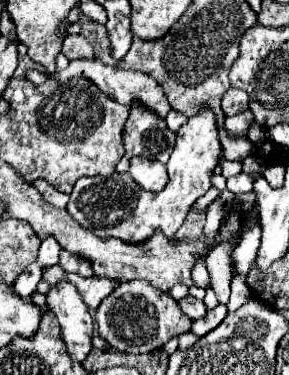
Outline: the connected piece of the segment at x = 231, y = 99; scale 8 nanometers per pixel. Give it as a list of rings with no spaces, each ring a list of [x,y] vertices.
[[[228,89],[222,97],[222,109],[226,115],[236,115],[244,109],[248,109],[248,93],[240,89]]]

